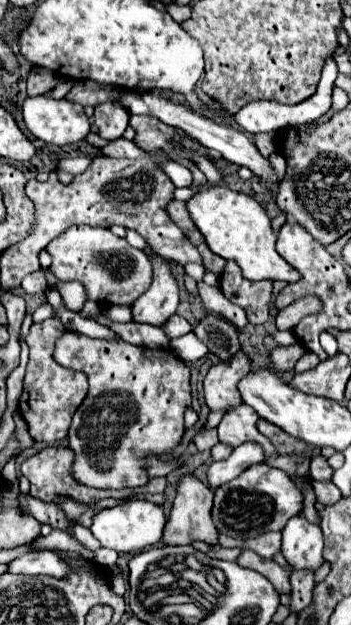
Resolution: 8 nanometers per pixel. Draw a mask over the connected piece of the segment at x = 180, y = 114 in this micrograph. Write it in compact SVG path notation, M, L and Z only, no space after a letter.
M126 92L124 96L120 96L118 100L120 106L124 106L130 114L144 114L144 116L152 116L152 118L158 118L160 122L168 124L168 126L174 126L174 128L180 128L184 130L192 140L198 140L202 146L210 148L210 150L216 150L220 152L226 160L238 164L238 166L246 166L254 172L254 176L260 180L260 184L266 188L266 190L276 190L276 186L280 184L280 178L276 176L272 164L268 158L264 158L258 148L254 146L254 142L242 132L238 130L236 126L230 126L226 122L216 122L200 112L194 112L190 106L182 104L182 102L176 102L176 100L168 100L164 96L156 96L156 94L140 94L140 92Z

